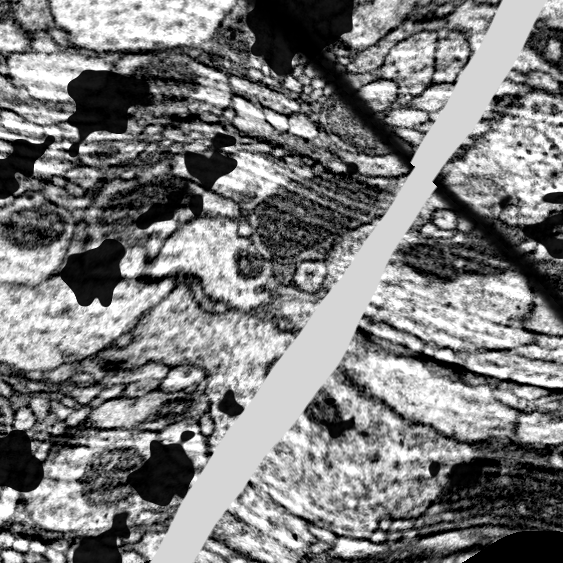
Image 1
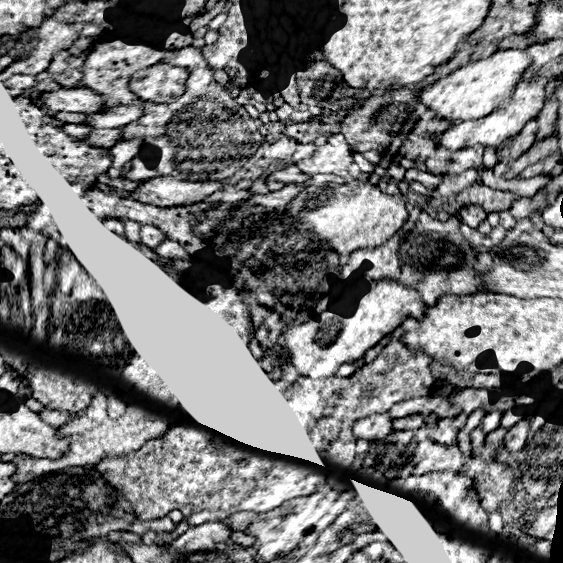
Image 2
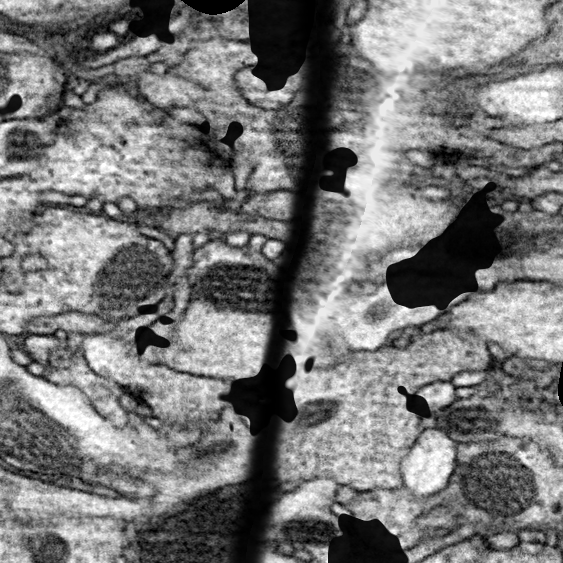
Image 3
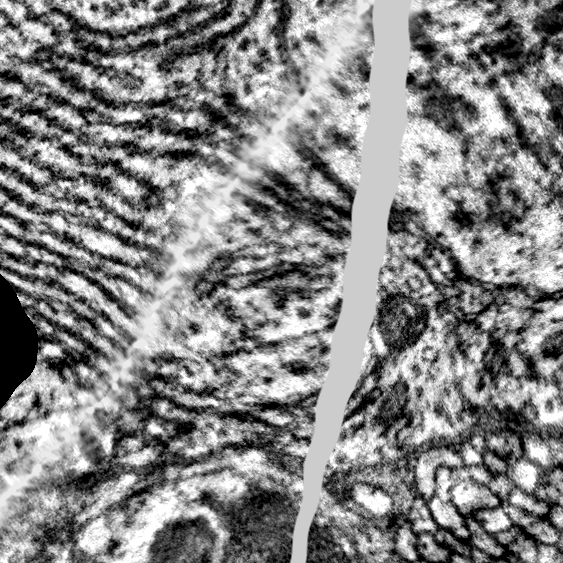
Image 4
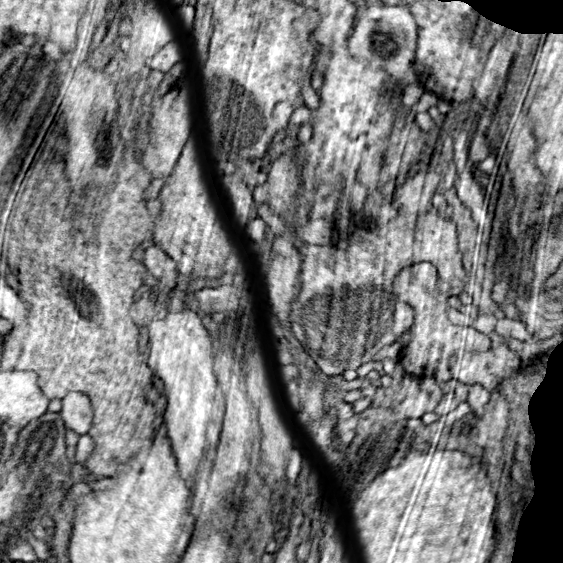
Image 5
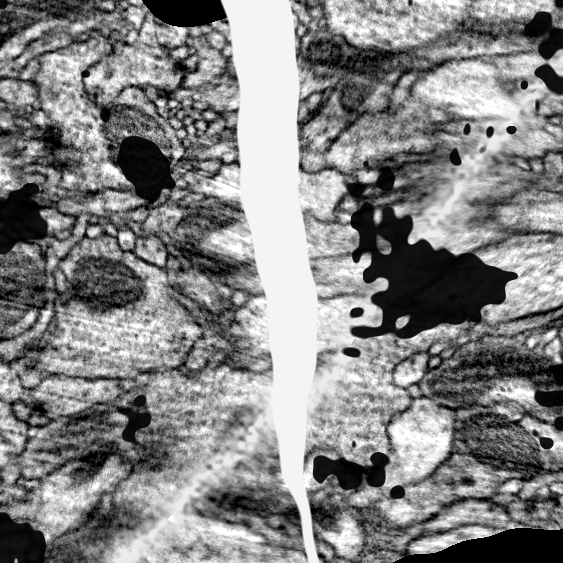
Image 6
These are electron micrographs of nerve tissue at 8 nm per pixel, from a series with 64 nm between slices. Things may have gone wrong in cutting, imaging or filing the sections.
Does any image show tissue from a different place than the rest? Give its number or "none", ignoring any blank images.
4

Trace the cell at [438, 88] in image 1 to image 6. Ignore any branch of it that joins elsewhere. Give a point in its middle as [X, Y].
[13, 90]

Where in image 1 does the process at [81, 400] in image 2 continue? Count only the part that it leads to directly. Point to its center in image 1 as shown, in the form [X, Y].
[546, 366]

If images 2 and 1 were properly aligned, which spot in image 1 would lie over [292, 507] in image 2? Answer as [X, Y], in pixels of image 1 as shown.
[275, 516]

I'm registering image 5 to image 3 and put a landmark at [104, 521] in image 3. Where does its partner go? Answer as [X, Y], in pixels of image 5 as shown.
[71, 34]

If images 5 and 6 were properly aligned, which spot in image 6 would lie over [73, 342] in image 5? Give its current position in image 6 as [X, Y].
[347, 398]

